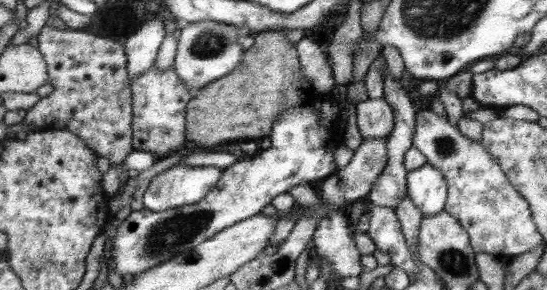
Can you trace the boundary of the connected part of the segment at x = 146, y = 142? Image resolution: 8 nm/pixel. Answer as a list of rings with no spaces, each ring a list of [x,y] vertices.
[[[152,66],[144,74],[130,78],[130,83],[134,84],[133,150],[166,156],[185,149],[186,105],[191,96],[176,76],[173,66],[166,70],[157,70]]]

